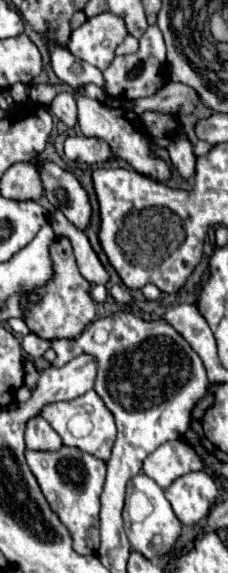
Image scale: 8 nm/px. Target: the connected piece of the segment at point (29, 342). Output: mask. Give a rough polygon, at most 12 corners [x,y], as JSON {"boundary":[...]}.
{"boundary":[[34,333],[22,339],[22,349],[30,359],[42,357],[50,341]]}

